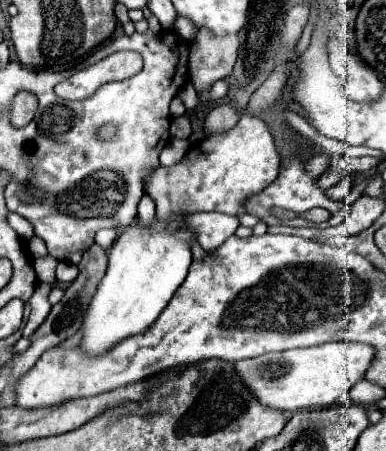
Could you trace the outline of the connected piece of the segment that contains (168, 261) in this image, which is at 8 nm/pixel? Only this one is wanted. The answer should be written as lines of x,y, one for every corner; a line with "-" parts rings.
176,215
164,227
160,227
158,221
154,221
150,227
134,221
118,235
110,249
108,271
100,281
80,327
82,339
78,347
88,357
104,355
126,337
148,331
158,315
166,309
172,293
186,279
188,267
192,263
188,241
194,241
196,237
180,225
180,219
182,217

